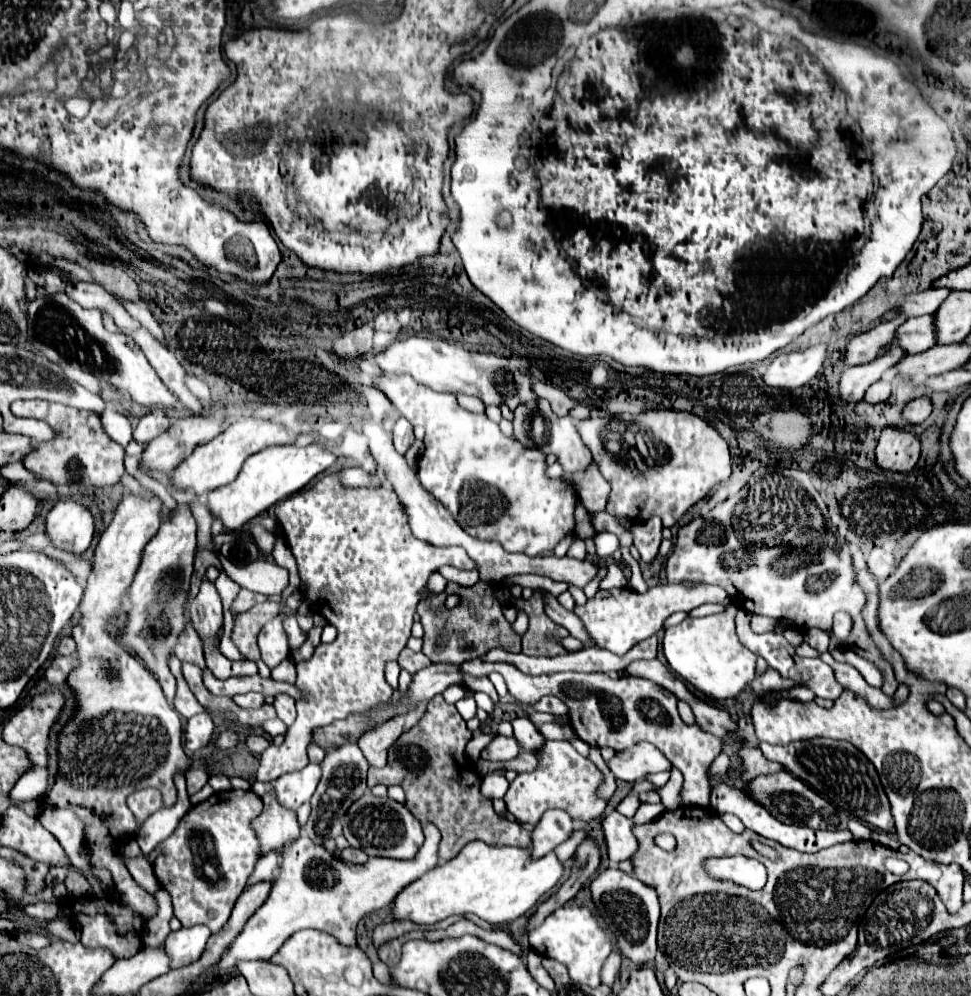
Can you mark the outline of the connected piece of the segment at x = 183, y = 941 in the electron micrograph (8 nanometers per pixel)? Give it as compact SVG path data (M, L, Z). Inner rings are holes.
M205 925L171 931L165 939L165 951L169 951L169 957L173 959L173 969L181 969L199 961L209 937L211 931Z

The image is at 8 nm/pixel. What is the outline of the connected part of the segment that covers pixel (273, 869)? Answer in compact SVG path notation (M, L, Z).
M269 851L267 855L263 855L259 861L257 861L257 867L249 879L247 885L253 885L261 879L271 879L273 875L277 875L279 871L279 859L281 859L281 851Z

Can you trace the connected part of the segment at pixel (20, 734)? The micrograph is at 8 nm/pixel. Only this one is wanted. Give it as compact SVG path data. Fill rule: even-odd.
M59 689L45 691L35 695L23 709L19 709L13 717L9 717L3 725L3 741L9 745L17 745L27 751L27 757L33 765L47 765L49 761L49 731L59 721L59 711L65 707L65 697Z

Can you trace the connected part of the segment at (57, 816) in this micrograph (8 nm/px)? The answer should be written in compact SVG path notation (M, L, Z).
M53 809L41 813L39 821L57 837L63 845L71 864L80 868L85 873L85 878L90 883L94 894L99 896L103 890L100 882L91 874L91 865L79 855L79 845L83 843L83 829L85 823L71 811L71 809Z

